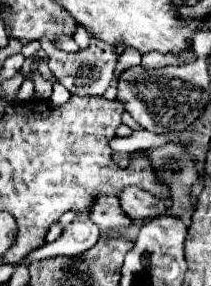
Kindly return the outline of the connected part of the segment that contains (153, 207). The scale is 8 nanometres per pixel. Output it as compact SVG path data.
M127 187L119 195L123 211L137 221L151 221L153 217L161 217L167 211L165 201L153 197L151 193L139 189L139 187Z

